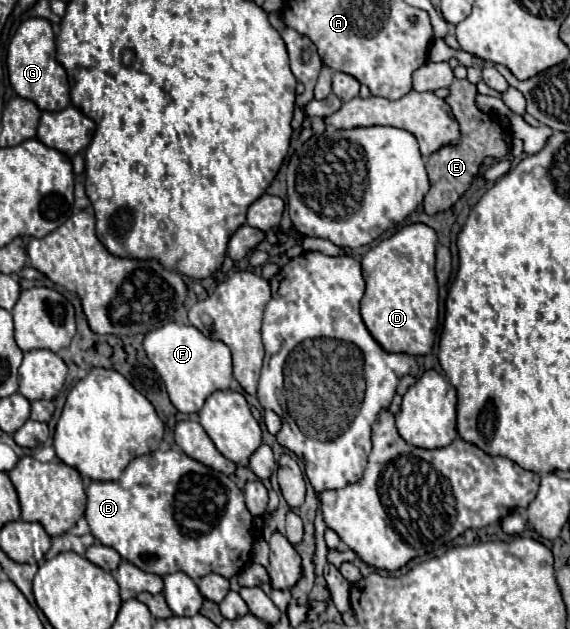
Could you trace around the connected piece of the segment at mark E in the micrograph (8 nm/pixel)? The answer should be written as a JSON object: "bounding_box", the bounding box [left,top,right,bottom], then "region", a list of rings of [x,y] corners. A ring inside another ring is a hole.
{"bounding_box":[423,79,509,215],"region":[[[455,79],[451,83],[449,91],[451,91],[451,95],[447,97],[447,103],[451,105],[453,115],[461,125],[461,143],[455,147],[443,147],[443,149],[435,151],[431,157],[427,157],[427,173],[429,173],[429,181],[431,181],[431,189],[423,201],[427,215],[435,215],[439,211],[451,209],[465,195],[465,191],[471,187],[471,183],[479,177],[479,169],[487,157],[503,159],[509,153],[509,133],[501,127],[501,123],[497,119],[493,119],[491,115],[487,119],[487,113],[477,109],[475,85],[469,83],[467,79]]]}

